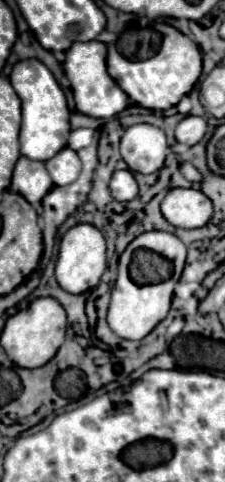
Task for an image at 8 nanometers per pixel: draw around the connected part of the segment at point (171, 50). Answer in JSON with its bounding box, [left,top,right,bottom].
[107,23,201,109]

